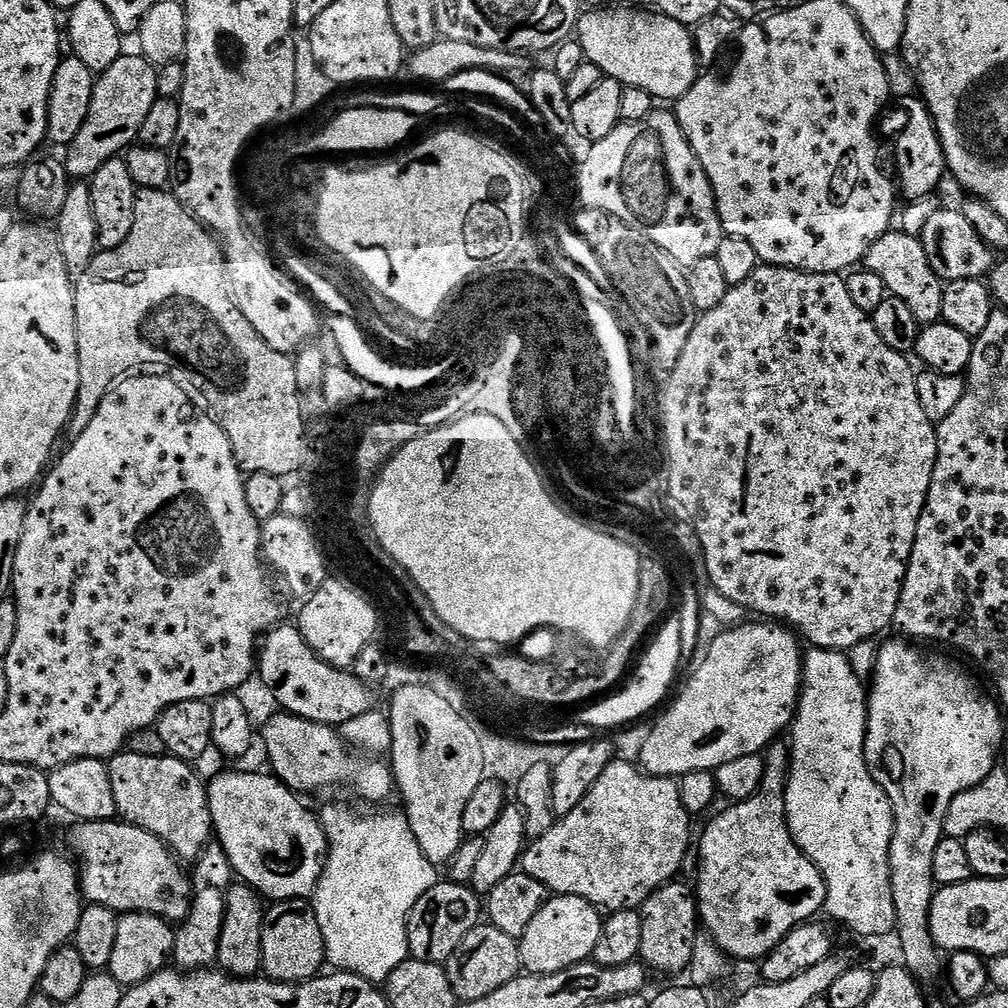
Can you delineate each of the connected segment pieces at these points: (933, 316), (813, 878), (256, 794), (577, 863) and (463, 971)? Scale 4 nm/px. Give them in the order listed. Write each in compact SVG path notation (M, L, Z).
M889 230L865 254L862 264L878 274L882 282L886 282L889 296L902 298L902 302L906 302L910 310L914 310L914 318L918 318L921 326L941 323L945 281L940 280L938 274L934 274L920 237L899 230Z
M773 743L767 749L760 789L750 798L735 801L725 812L717 811L711 817L713 820L705 826L704 833L701 836L699 833L698 836L700 852L698 851L698 867L694 875L694 891L700 909L700 924L721 951L739 962L763 961L772 953L774 946L778 946L778 942L790 934L790 930L809 923L815 917L812 915L823 909L826 898L826 882L822 874L814 862L802 854L788 829L784 787L788 784L790 748L787 743L780 743Z
M220 772L212 781L210 779L207 781L208 805L210 806L210 818L212 819L212 831L214 833L215 843L220 844L222 850L226 850L226 858L230 858L230 866L232 867L233 873L243 883L247 884L248 887L255 888L265 901L308 900L316 893L320 875L324 872L324 861L328 859L328 839L324 833L324 827L320 824L319 815L315 811L311 812L300 801L303 799L297 793L293 792L291 788L287 788L275 774L265 772Z
M620 758L611 760L606 770L602 770L602 778L590 786L586 798L582 798L570 814L557 819L542 838L525 847L519 863L522 871L530 874L530 878L538 878L549 893L582 898L605 913L620 912L623 908L639 909L654 890L673 883L681 875L684 860L690 854L688 843L694 840L693 821L682 806L678 783L673 777L650 776L633 761L632 764Z
M481 922L474 930L470 930L470 934L466 934L466 938L462 938L458 950L450 954L446 967L457 1001L486 998L486 994L502 990L506 982L521 975L520 946L517 940L510 938L510 934L502 934L502 930L498 930L494 925Z

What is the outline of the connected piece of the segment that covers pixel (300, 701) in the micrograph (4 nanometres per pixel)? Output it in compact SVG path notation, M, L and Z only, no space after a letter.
M281 622L263 637L258 648L258 680L259 676L287 715L310 722L339 726L374 708L373 689L362 683L351 670L335 668L314 654L295 623Z

